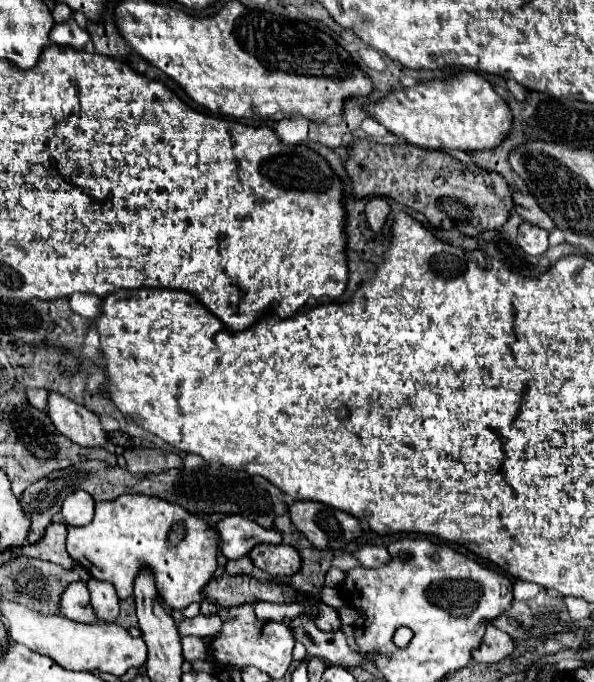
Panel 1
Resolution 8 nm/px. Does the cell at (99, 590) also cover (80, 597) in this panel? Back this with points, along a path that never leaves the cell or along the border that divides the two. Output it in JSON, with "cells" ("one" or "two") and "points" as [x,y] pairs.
{"cells":"two","points":[[86,584],[88,586],[88,589],[90,590],[90,601],[92,607],[94,607],[94,609],[96,610],[96,613],[98,614],[100,621]]}

